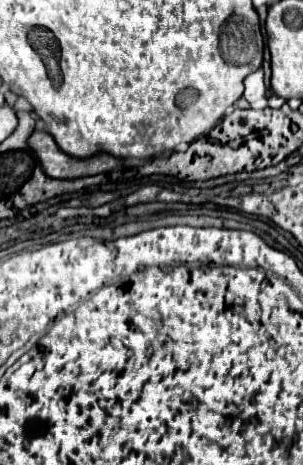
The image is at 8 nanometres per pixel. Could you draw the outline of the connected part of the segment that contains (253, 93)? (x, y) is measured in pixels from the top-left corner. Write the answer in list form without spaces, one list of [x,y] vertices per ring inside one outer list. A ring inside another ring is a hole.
[[[260,67],[258,71],[250,73],[250,75],[246,77],[246,81],[244,81],[244,87],[246,87],[246,91],[244,91],[244,97],[246,97],[250,103],[254,103],[254,101],[260,101],[262,97],[266,97],[264,69]]]

